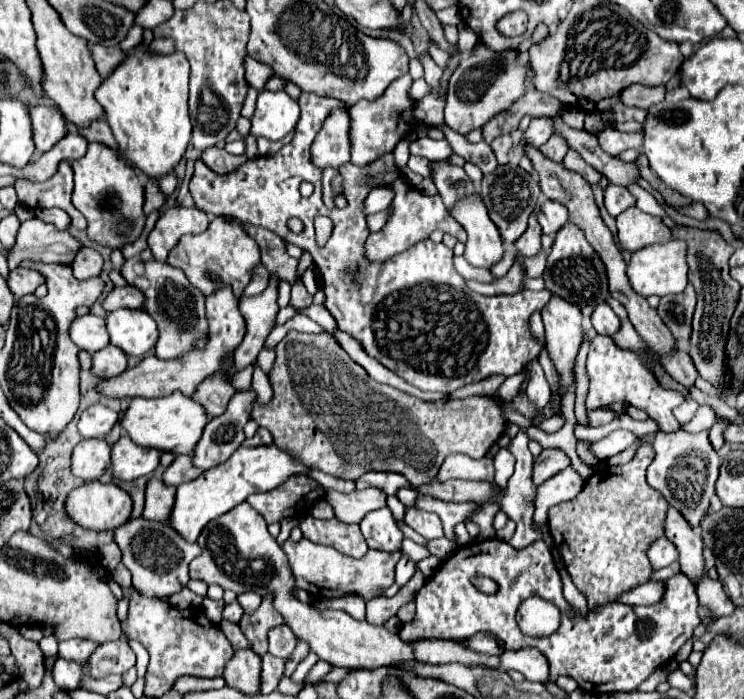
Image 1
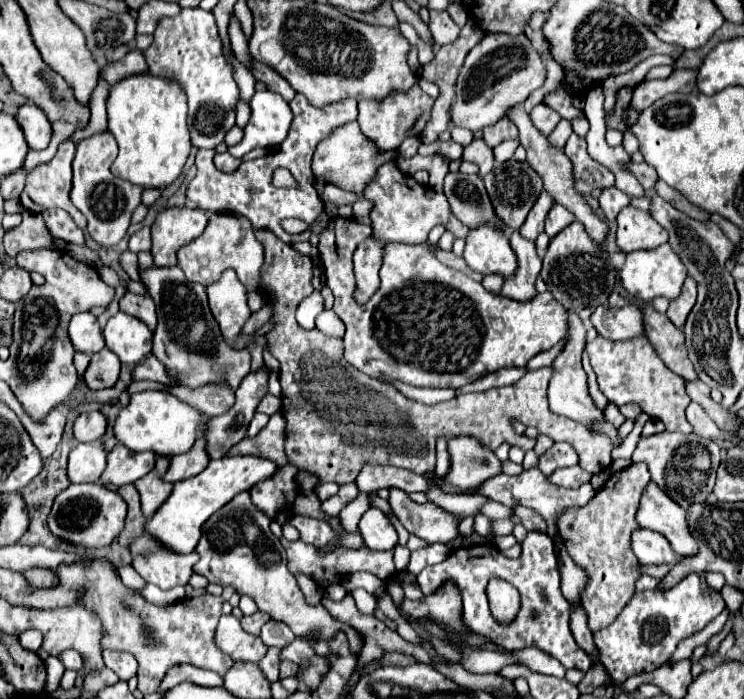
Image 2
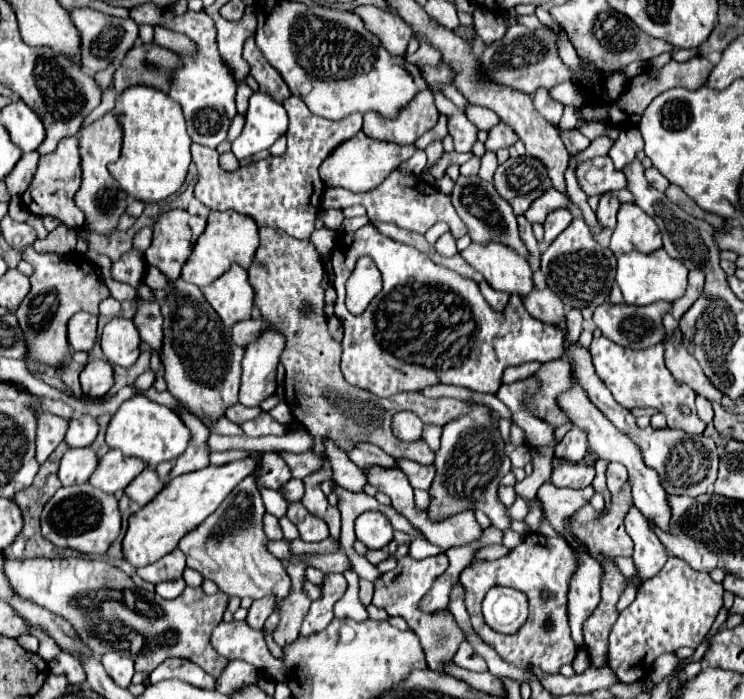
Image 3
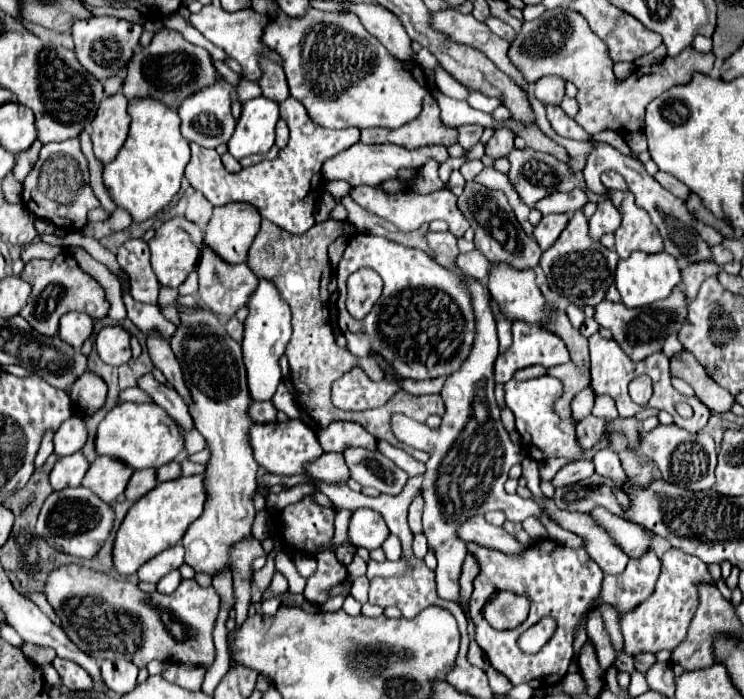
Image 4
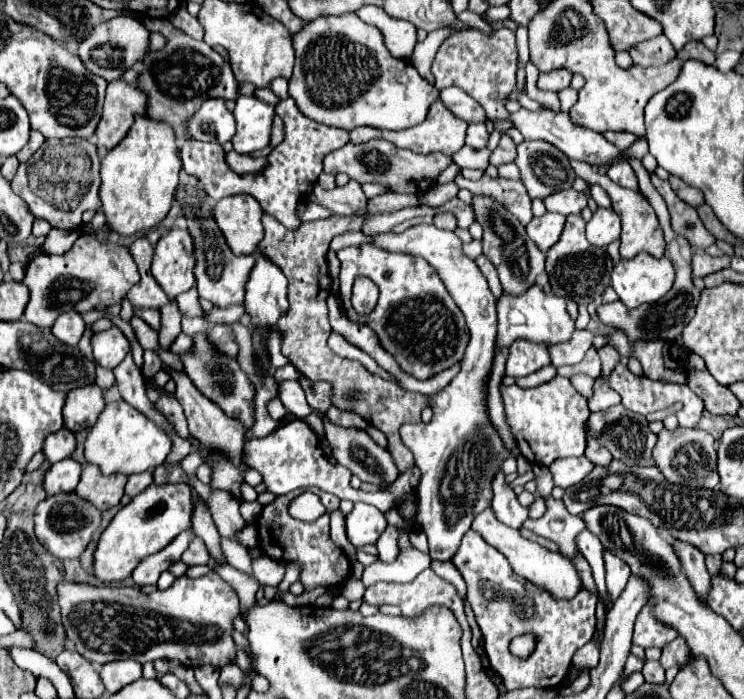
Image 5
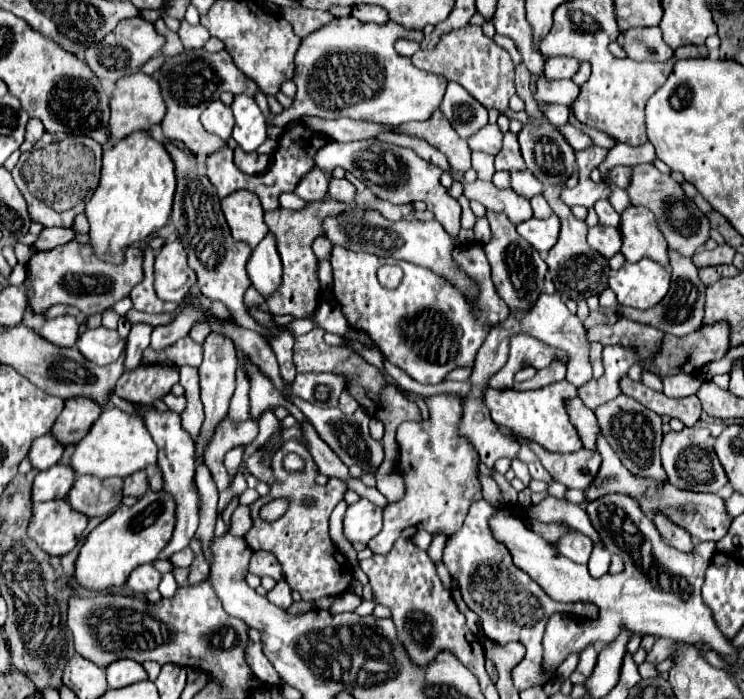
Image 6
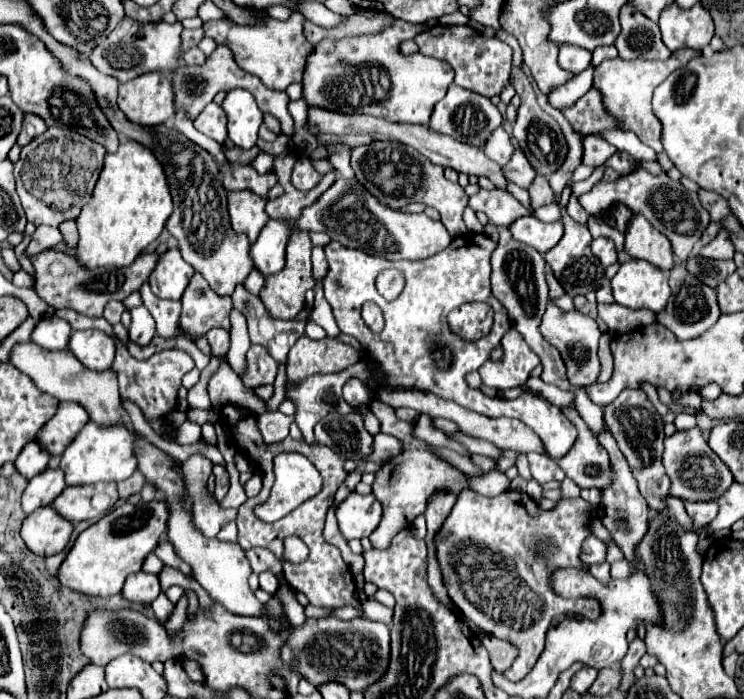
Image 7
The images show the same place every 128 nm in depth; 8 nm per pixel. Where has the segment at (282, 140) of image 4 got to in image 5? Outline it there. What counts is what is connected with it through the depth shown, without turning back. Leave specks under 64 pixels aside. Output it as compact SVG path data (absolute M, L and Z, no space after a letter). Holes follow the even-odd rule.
M275 115L273 118L270 145L276 147L284 139L284 124L283 120Z

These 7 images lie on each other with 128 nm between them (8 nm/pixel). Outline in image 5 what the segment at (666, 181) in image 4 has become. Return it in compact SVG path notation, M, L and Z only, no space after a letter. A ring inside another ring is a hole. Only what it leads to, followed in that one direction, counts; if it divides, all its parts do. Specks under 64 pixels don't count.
M670 176L670 184L672 184L674 192L676 192L686 204L690 204L690 206L700 206L700 204L704 202L702 192L700 192L698 188L688 186L684 180L680 180L680 178L676 178L676 176Z

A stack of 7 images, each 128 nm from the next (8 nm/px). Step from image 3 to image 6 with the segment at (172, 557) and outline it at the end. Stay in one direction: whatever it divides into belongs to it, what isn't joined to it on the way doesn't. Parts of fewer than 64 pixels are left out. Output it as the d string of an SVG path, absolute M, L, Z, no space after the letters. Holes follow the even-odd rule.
M158 410L144 412L144 424L158 446L158 468L162 470L164 492L168 492L176 502L176 528L170 544L162 550L162 554L174 554L188 546L190 538L196 534L196 528L198 528L198 494L194 490L194 474L196 474L194 440L182 428L180 416L176 412L158 412ZM144 564L144 566L136 568L136 572L132 572L126 582L130 592L136 596L144 596L146 592L156 590L158 584L160 584L160 574L152 568L152 564Z

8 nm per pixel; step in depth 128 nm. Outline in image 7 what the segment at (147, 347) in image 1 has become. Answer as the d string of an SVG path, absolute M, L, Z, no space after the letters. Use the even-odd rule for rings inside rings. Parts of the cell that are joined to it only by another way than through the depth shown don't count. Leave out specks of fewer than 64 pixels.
M78 330L70 336L68 350L90 370L108 370L114 360L114 340L100 330Z

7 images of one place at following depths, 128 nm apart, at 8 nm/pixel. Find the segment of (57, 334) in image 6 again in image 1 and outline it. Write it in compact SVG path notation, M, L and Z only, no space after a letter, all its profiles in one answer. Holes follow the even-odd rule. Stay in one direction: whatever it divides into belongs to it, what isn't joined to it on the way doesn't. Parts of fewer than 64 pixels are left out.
M94 314L76 316L70 326L70 338L80 350L86 350L90 354L94 354L110 344L104 318L98 318Z

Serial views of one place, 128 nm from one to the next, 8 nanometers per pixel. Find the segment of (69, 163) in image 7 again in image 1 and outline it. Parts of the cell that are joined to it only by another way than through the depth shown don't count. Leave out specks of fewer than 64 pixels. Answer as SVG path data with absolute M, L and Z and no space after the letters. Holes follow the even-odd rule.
M62 160L58 164L58 170L54 176L46 182L30 182L30 180L16 180L14 184L18 192L20 204L24 204L30 210L38 208L62 208L70 214L72 226L78 230L86 230L86 218L72 206L70 194L72 194L72 166Z

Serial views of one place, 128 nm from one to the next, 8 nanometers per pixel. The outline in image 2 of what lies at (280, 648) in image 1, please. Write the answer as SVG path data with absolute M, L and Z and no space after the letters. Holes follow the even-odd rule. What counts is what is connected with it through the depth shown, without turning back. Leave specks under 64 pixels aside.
M268 620L268 622L262 626L260 638L262 638L268 646L286 648L288 642L292 642L296 636L292 634L292 630L290 630L284 622L280 622L280 620Z

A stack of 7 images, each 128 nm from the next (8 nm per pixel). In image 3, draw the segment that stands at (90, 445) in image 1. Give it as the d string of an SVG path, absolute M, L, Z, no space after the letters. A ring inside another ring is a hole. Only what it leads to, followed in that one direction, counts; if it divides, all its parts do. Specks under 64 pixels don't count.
M70 448L60 460L58 478L62 486L84 484L96 470L96 464L98 456L92 452L92 448Z

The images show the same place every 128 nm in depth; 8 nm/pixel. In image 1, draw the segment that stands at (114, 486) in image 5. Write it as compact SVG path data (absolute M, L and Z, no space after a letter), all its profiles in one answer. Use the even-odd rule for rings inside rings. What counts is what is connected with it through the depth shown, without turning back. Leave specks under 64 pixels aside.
M122 436L112 446L112 476L124 482L148 476L158 466L158 458L156 448L140 448L128 436Z

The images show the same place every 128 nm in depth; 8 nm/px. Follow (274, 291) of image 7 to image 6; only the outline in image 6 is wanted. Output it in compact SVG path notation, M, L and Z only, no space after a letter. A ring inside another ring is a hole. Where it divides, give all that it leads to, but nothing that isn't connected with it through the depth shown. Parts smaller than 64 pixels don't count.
M326 194L322 200L308 202L300 210L288 210L288 208L276 208L268 210L264 214L264 220L274 232L278 240L278 254L284 264L284 280L280 284L280 290L276 290L272 296L268 296L266 304L270 314L292 314L294 318L308 318L316 310L318 302L318 280L316 280L316 256L312 252L312 240L316 236L322 236L322 218L324 216L338 216L346 209L346 204L332 202L332 198Z

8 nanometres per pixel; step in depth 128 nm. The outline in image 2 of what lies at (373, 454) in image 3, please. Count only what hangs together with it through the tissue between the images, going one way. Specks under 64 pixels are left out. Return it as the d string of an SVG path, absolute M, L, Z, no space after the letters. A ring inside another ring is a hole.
M366 464L356 478L356 484L358 484L358 490L364 490L364 492L376 492L378 488L392 488L392 486L402 488L406 492L428 490L428 482L424 480L424 476L418 476L404 468L388 466L388 464L386 466Z

